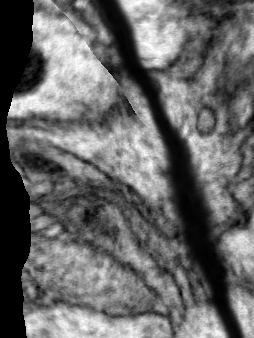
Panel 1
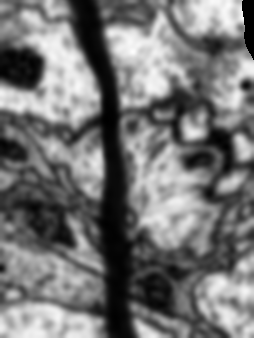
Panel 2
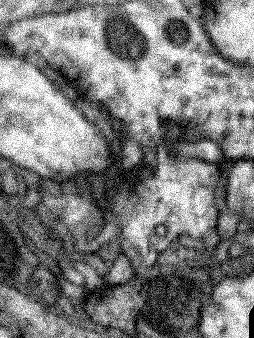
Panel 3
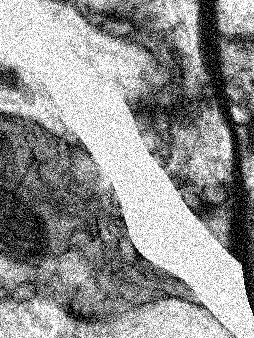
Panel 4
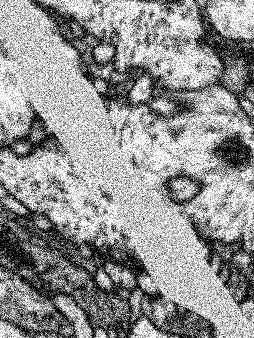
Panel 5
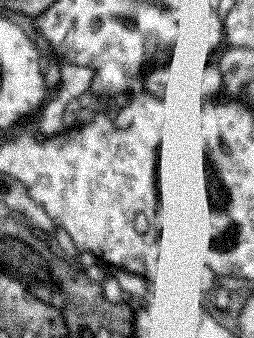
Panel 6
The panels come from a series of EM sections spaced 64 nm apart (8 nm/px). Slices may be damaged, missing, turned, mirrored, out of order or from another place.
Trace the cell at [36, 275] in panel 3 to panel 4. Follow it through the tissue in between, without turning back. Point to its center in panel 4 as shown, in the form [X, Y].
[112, 245]

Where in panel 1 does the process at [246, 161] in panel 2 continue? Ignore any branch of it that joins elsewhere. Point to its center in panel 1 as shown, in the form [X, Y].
[243, 106]

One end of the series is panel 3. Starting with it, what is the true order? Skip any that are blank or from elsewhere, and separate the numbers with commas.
3, 4, 2, 1, 5, 6

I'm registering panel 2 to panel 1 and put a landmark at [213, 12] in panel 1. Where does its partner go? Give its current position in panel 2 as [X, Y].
[197, 60]

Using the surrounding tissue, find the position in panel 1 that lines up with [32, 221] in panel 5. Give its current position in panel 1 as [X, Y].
[121, 195]

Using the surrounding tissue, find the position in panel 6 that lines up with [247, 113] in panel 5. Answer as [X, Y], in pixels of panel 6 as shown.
[220, 149]

